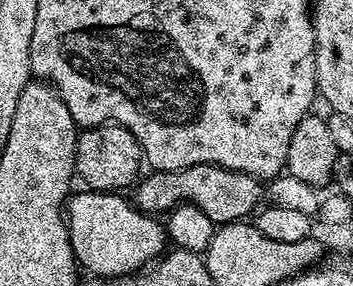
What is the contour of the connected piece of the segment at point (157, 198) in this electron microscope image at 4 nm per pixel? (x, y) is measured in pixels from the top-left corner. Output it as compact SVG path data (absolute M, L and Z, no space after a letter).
M197 164L191 168L182 168L178 172L151 171L149 175L143 175L137 181L132 200L140 211L151 214L166 214L179 204L189 202L204 210L204 214L212 218L215 226L221 226L245 221L264 200L264 188L258 177L215 164Z

